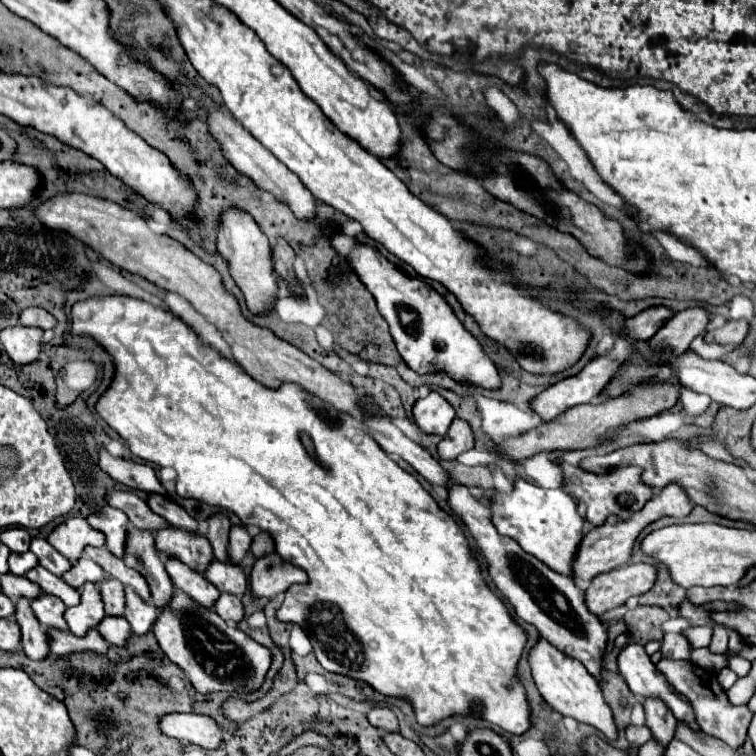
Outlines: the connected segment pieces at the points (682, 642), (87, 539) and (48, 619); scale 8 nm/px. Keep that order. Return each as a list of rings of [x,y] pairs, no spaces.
[[[666,633],[662,641],[662,653],[670,659],[690,659],[692,645],[684,633]]]
[[[70,517],[64,523],[60,523],[48,537],[50,545],[58,553],[62,553],[68,561],[78,561],[82,557],[82,551],[86,545],[92,547],[104,547],[104,535],[102,531],[96,531],[88,525],[82,517]]]
[[[42,593],[42,599],[32,599],[32,611],[44,627],[68,631],[68,623],[64,621],[66,605],[60,599]]]

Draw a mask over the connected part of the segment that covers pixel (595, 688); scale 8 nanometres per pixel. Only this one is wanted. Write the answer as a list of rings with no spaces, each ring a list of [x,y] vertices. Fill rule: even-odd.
[[[540,639],[536,647],[530,651],[530,665],[532,665],[532,677],[536,681],[536,687],[552,709],[556,709],[566,717],[574,717],[580,723],[588,723],[598,731],[602,731],[608,741],[616,741],[618,729],[612,717],[612,709],[602,697],[602,689],[598,681],[582,667],[582,663],[570,659],[568,655],[562,655],[562,651],[546,643],[546,639]]]

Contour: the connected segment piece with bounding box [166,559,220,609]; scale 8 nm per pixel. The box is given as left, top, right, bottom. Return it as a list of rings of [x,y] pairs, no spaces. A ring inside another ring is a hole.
[[[170,559],[170,563],[166,563],[166,571],[174,583],[174,587],[178,587],[180,591],[184,591],[188,597],[192,597],[198,605],[212,609],[214,603],[220,597],[220,591],[202,575],[198,575],[196,571],[190,571],[184,563],[178,563],[178,559]]]

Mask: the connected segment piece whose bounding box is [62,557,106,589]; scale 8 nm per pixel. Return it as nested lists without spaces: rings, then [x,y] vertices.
[[[82,557],[78,563],[72,565],[72,569],[62,577],[70,587],[80,589],[86,583],[102,583],[106,579],[106,571],[102,571],[102,567],[98,567],[92,559]]]

